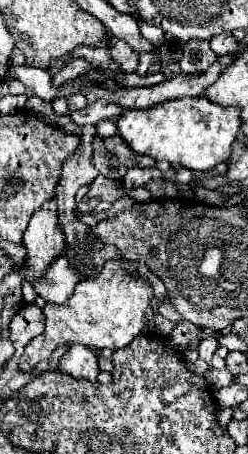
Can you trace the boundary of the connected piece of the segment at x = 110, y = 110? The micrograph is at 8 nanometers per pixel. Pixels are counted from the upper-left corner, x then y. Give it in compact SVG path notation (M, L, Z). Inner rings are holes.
M95 101L95 103L89 103L85 109L81 111L73 111L69 117L73 123L77 125L95 125L95 123L101 123L105 119L111 119L111 117L117 117L123 109L115 103L105 103L105 101Z

